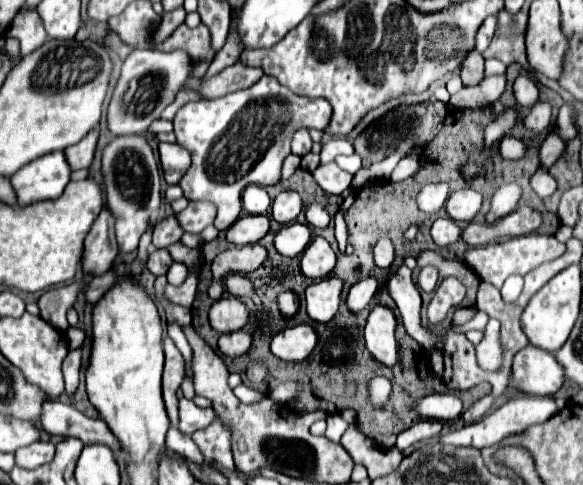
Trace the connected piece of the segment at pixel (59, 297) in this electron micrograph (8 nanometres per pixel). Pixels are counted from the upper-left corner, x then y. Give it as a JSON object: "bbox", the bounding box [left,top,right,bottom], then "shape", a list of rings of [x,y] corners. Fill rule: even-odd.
{"bbox":[39,278,91,332],"shape":[[[81,278],[73,284],[67,286],[59,286],[59,288],[51,288],[47,290],[41,298],[39,298],[39,310],[41,310],[41,318],[47,320],[53,328],[57,328],[59,332],[67,332],[69,324],[67,324],[67,310],[73,306],[73,302],[77,300],[77,294],[83,286],[87,286],[91,282],[91,278]]]}

